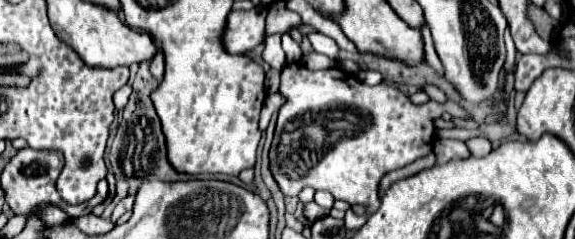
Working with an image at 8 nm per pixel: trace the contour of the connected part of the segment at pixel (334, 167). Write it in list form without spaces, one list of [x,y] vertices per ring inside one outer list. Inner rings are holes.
[[[290,63],[282,69],[280,91],[286,93],[288,101],[278,113],[276,131],[270,147],[270,173],[278,183],[280,191],[286,197],[296,197],[304,187],[310,185],[316,191],[330,191],[334,199],[346,201],[350,205],[364,205],[366,215],[372,215],[380,207],[380,181],[388,171],[400,169],[432,151],[432,119],[440,117],[450,105],[450,101],[438,103],[434,99],[422,105],[414,105],[408,95],[404,95],[396,87],[370,87],[342,69],[332,67],[322,71],[310,71],[300,63]],[[316,117],[322,117],[320,125]],[[348,129],[362,131],[356,131],[354,137],[348,137]]]

